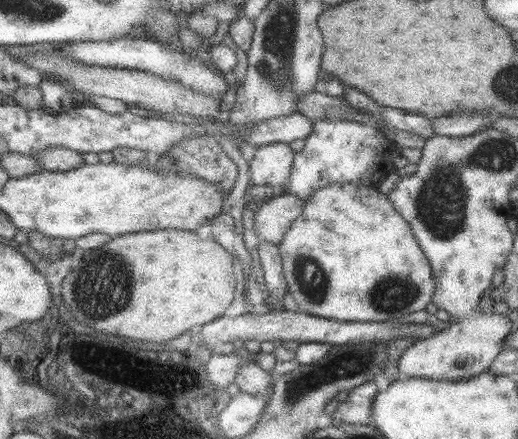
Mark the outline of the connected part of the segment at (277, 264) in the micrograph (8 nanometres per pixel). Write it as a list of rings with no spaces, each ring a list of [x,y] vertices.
[[[261,242],[260,257],[264,265],[265,281],[270,290],[268,296],[272,300],[274,309],[283,309],[281,302],[289,289],[287,289],[288,281],[284,274],[284,261],[279,247],[268,242]]]

